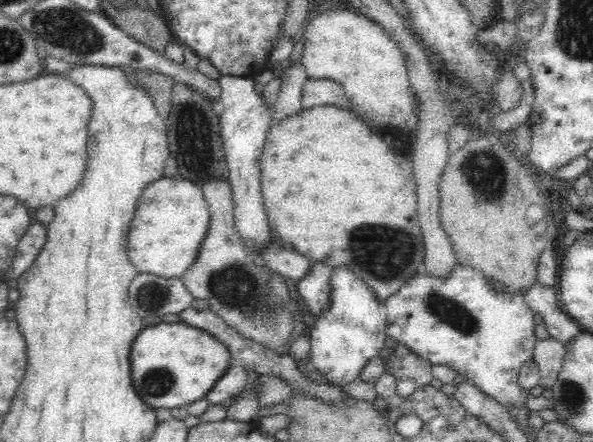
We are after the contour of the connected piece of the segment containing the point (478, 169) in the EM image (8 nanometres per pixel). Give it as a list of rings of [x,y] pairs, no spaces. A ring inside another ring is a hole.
[[[473,135],[467,139],[465,144],[455,152],[450,152],[447,158],[447,163],[443,168],[439,180],[439,220],[441,228],[447,234],[449,242],[452,246],[456,261],[464,265],[471,265],[477,270],[481,270],[487,277],[492,277],[496,284],[505,285],[511,292],[524,292],[527,287],[531,287],[531,283],[537,281],[536,267],[539,261],[539,255],[543,253],[546,247],[551,246],[557,237],[557,229],[553,219],[548,212],[546,198],[543,195],[544,190],[537,183],[537,179],[528,169],[528,164],[524,164],[519,157],[503,148],[501,140],[494,140],[492,137],[477,137]]]

